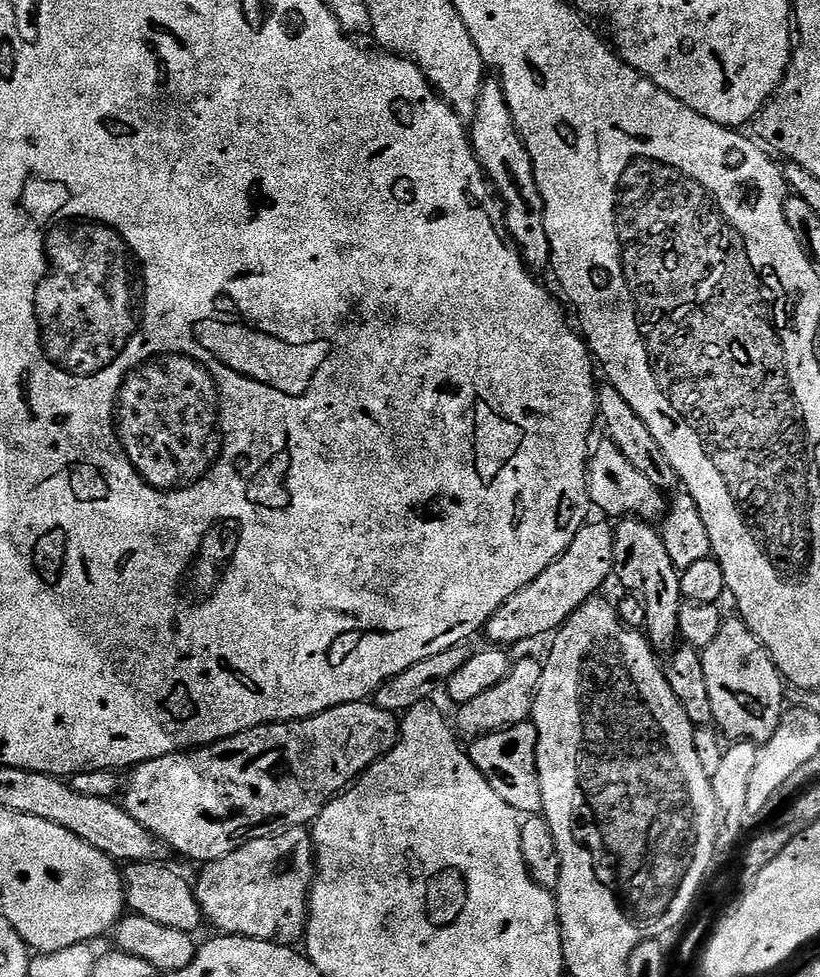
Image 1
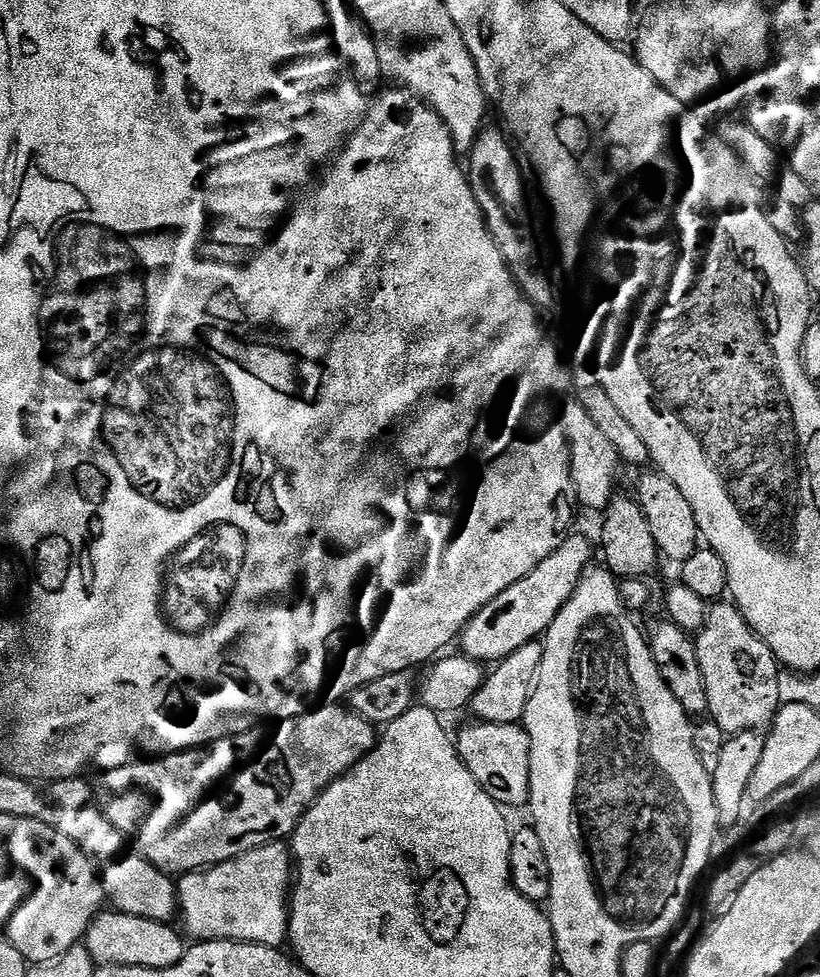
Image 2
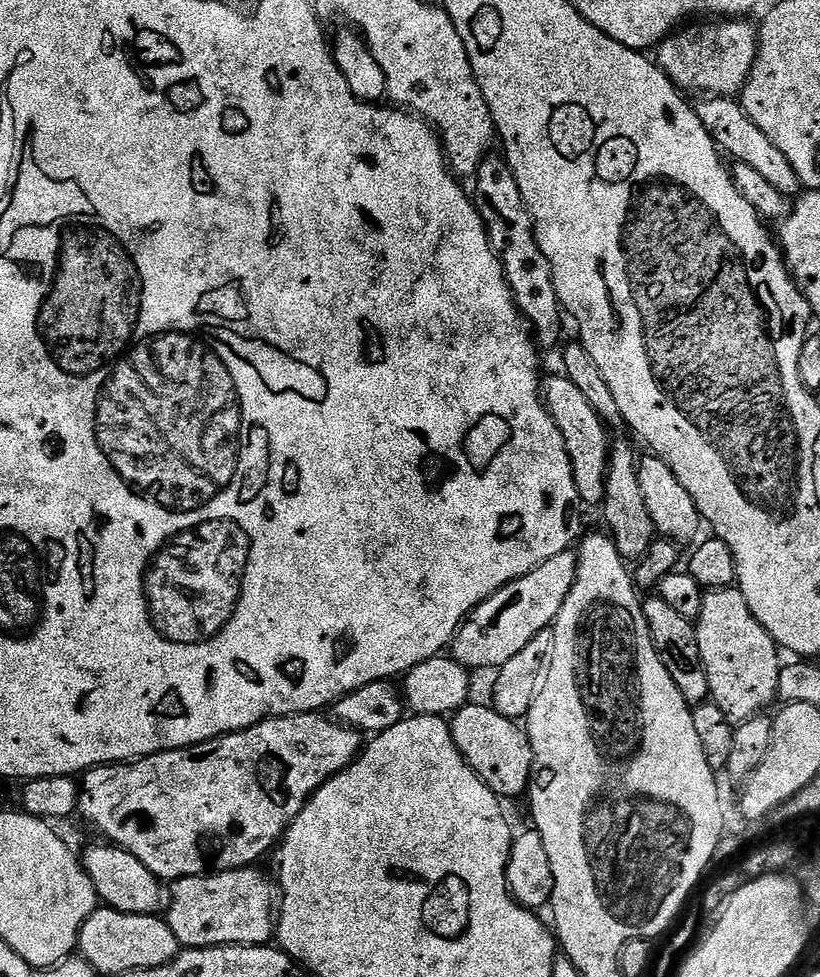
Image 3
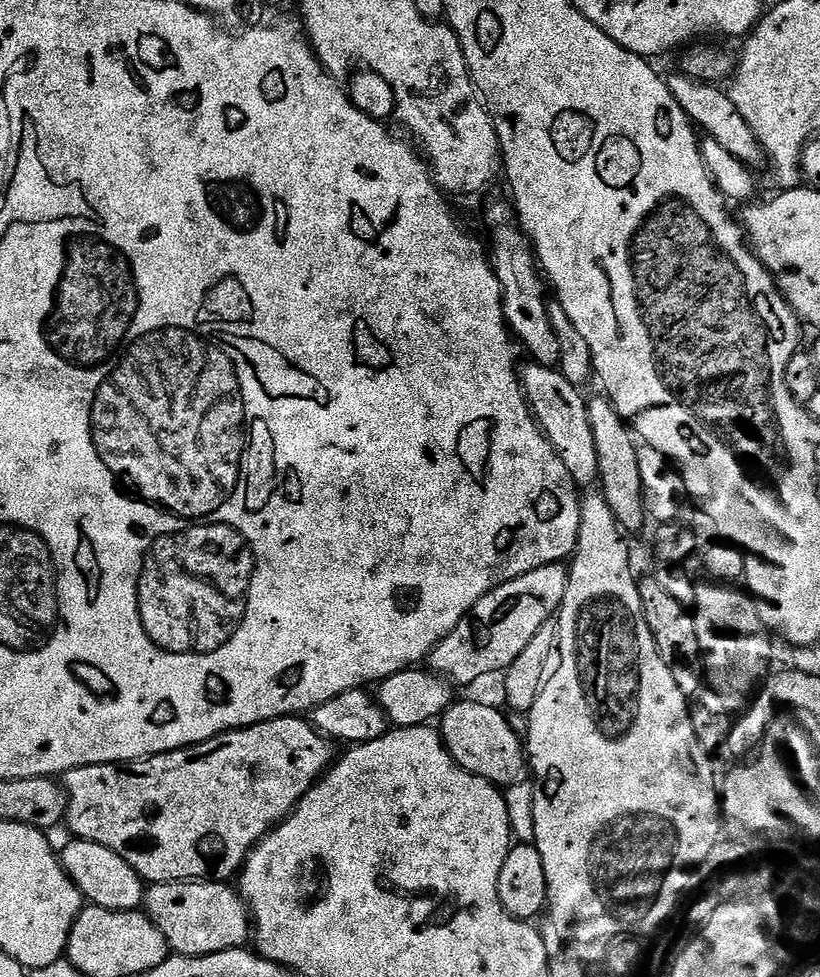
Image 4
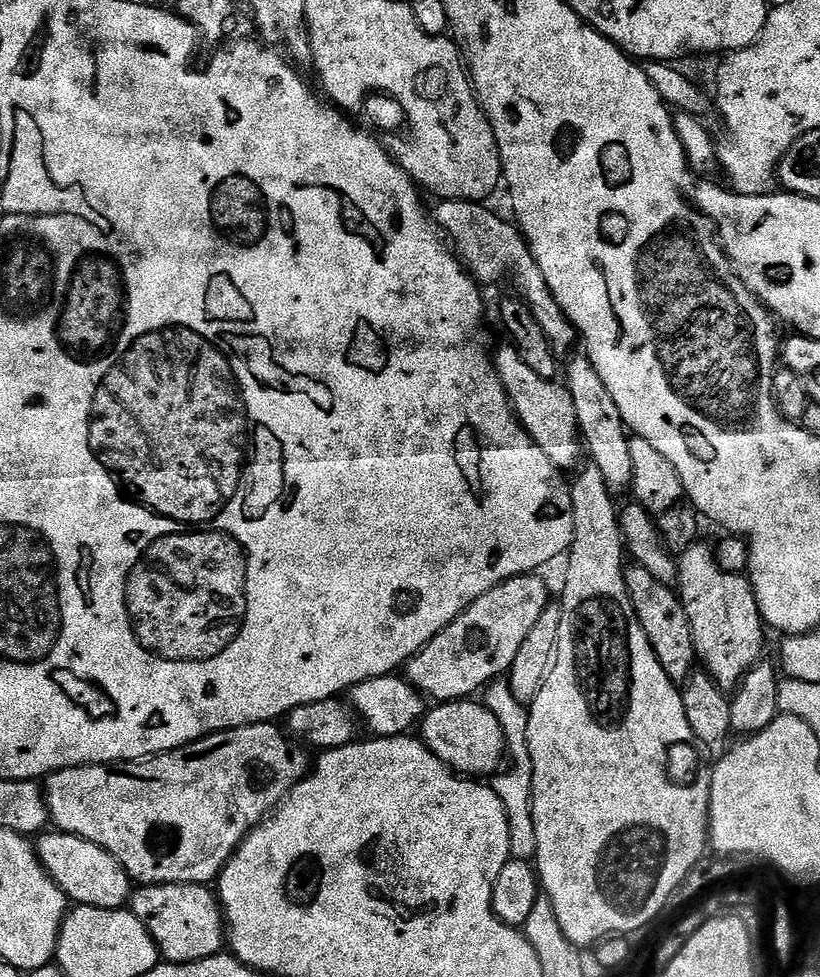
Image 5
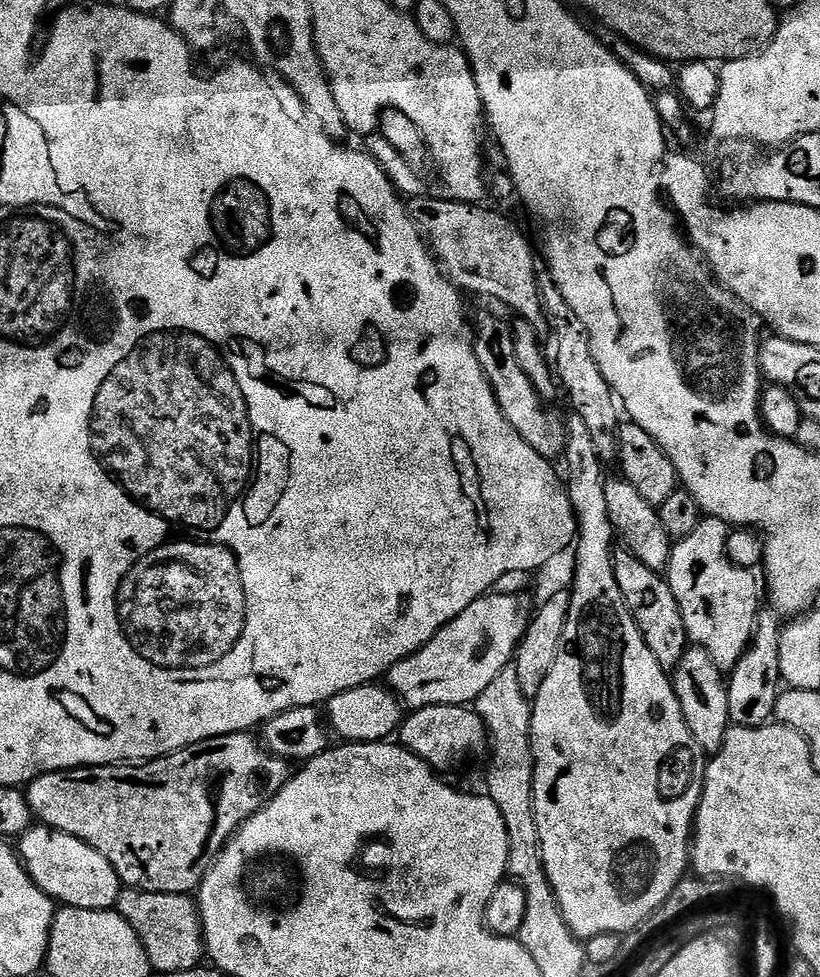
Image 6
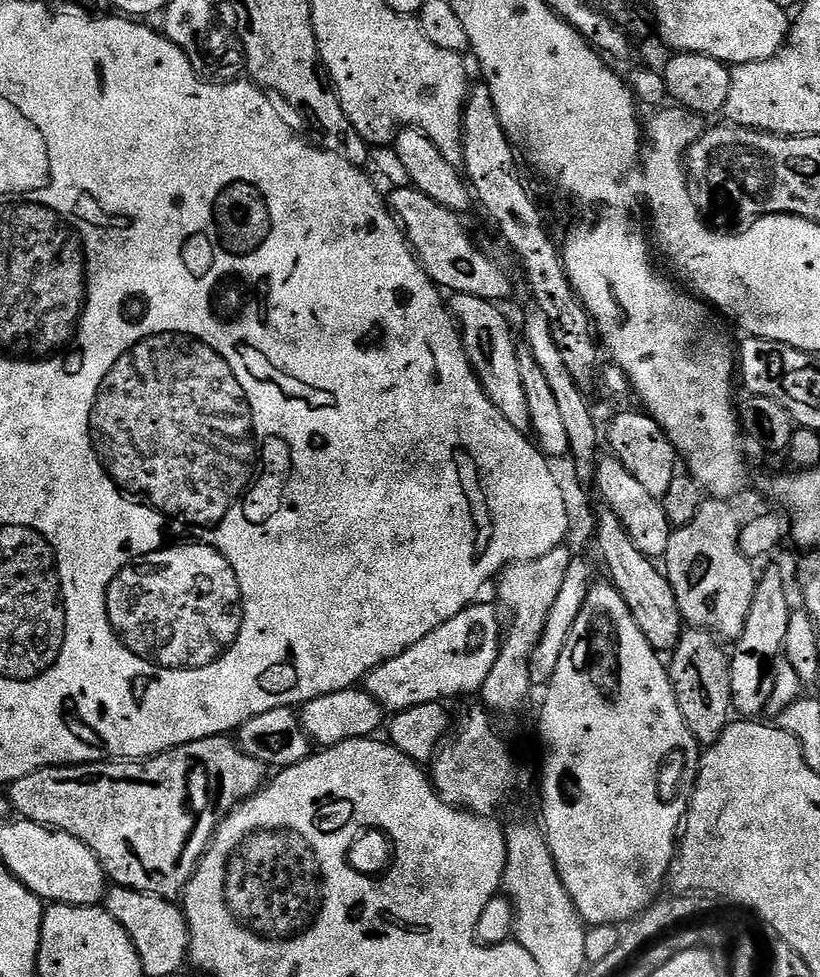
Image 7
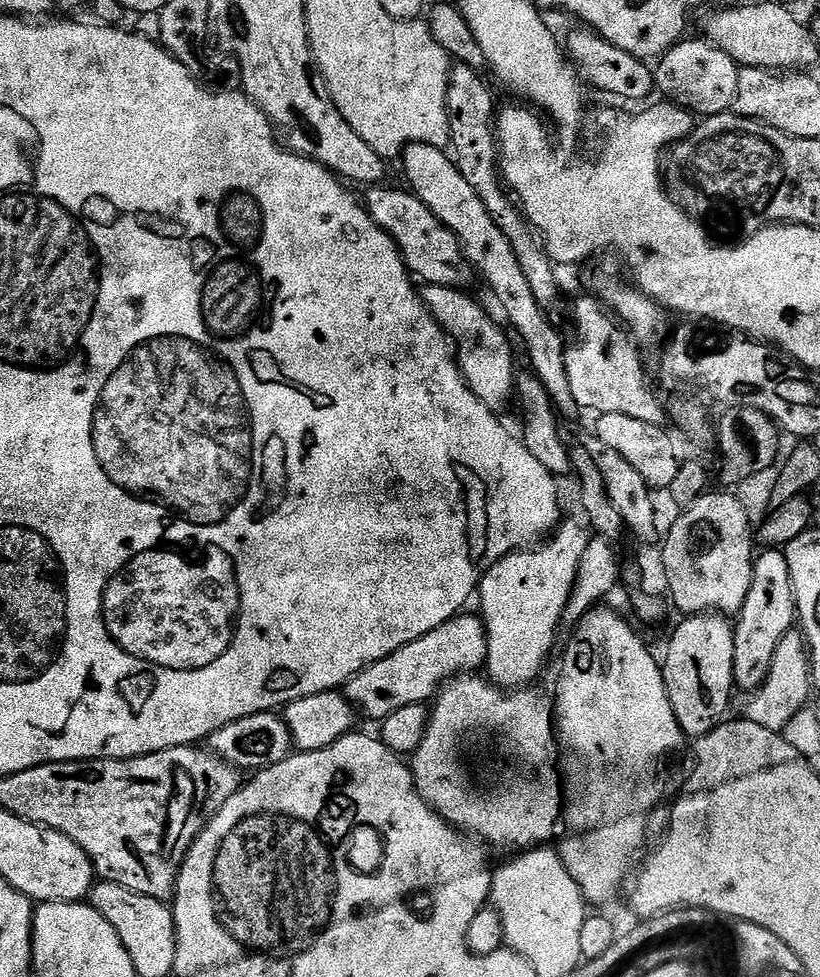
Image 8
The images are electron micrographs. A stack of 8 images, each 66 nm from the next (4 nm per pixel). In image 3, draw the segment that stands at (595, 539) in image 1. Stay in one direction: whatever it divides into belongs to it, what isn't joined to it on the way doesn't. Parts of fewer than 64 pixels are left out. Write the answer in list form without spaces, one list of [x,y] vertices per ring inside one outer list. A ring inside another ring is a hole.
[[[572,550],[554,554],[554,558],[542,562],[542,566],[530,574],[499,588],[489,600],[474,609],[456,631],[450,645],[451,659],[469,670],[498,670],[510,662],[510,658],[514,658],[526,642],[534,639],[539,632],[551,629],[576,581],[576,558],[577,553]]]

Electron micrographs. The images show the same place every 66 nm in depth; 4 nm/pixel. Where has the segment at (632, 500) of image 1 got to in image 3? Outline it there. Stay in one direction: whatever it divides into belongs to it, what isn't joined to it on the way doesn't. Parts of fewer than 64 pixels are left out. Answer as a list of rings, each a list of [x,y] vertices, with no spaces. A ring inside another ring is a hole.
[[[567,374],[559,375],[552,376],[549,380],[547,377],[543,381],[542,399],[544,406],[548,409],[549,416],[558,426],[558,430],[566,442],[566,450],[570,454],[572,473],[580,500],[583,503],[600,506],[604,503],[604,487],[608,473],[609,429],[594,410],[594,406],[590,406],[590,402],[586,402],[582,390],[578,390],[578,386],[574,386],[574,382],[570,382]]]

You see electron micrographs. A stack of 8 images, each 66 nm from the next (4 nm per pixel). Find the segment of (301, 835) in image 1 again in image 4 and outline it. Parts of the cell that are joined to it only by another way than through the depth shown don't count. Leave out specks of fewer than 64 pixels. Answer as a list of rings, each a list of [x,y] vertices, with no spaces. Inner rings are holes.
[[[209,878],[199,882],[154,884],[145,891],[142,908],[150,919],[156,921],[158,930],[162,930],[168,940],[169,949],[178,956],[209,956],[231,948],[243,948],[250,940],[248,905],[244,903],[239,891],[228,882],[217,882]]]

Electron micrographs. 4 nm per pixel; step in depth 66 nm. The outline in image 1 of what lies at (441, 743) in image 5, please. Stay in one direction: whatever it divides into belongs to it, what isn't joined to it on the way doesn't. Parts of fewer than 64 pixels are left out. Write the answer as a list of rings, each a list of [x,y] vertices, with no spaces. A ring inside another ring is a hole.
[[[525,722],[504,729],[503,732],[491,732],[475,737],[472,748],[467,749],[469,758],[478,766],[478,770],[494,786],[494,794],[502,798],[517,814],[536,814],[542,809],[542,790],[540,775],[536,765],[536,747],[538,730],[535,724]]]

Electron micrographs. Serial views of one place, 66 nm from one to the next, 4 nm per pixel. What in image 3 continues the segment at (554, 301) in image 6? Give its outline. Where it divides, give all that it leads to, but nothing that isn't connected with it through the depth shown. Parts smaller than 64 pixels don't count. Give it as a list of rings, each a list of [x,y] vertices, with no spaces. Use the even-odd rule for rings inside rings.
[[[616,439],[609,449],[608,473],[604,487],[604,520],[607,531],[616,543],[616,549],[625,561],[636,562],[647,555],[652,541],[658,533],[650,518],[650,510],[646,510],[646,501],[642,498],[642,486],[638,482],[638,455],[636,456],[630,443]]]

